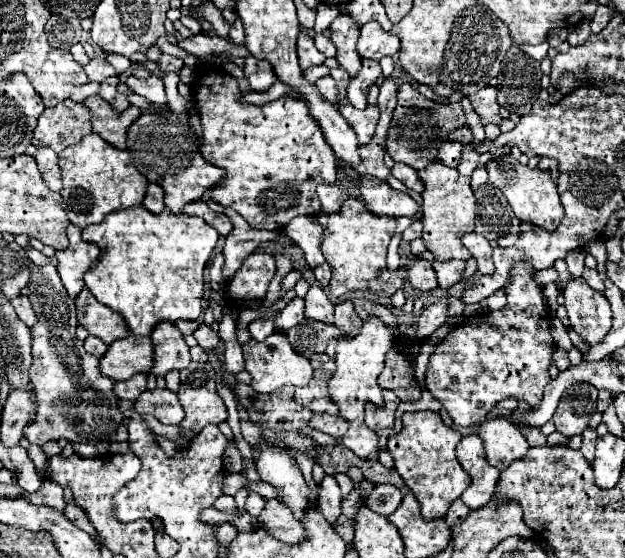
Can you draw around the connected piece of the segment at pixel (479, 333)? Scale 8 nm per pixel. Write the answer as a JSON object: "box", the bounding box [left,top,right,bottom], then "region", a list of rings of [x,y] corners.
{"box":[426,263,554,425],"region":[[[518,263],[510,269],[508,283],[504,285],[506,291],[506,307],[492,313],[478,313],[458,325],[448,337],[434,349],[428,371],[426,371],[426,387],[428,391],[442,401],[444,409],[452,417],[454,425],[478,425],[486,419],[488,411],[506,397],[516,397],[526,401],[530,407],[536,407],[542,401],[542,391],[550,381],[550,359],[554,351],[554,341],[550,335],[550,313],[544,303],[542,285],[534,281],[536,269],[526,263]]]}

